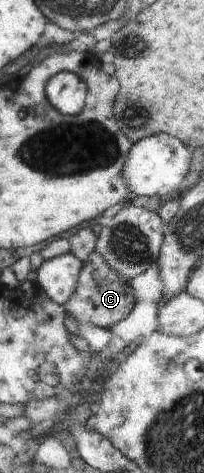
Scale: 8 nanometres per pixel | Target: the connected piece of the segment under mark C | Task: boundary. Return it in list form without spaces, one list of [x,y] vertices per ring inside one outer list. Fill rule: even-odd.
[[[94,251],[86,261],[83,261],[82,273],[74,293],[76,297],[72,297],[72,301],[64,307],[76,321],[90,321],[98,327],[112,327],[114,323],[124,319],[134,307],[132,289],[126,283],[127,280],[127,278],[122,279],[122,276],[112,269],[98,252]],[[86,303],[90,303],[90,307],[86,307]]]

